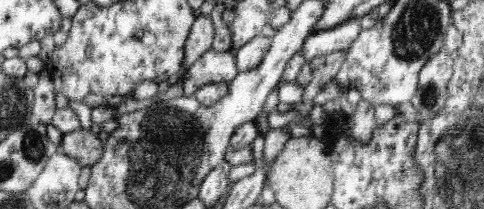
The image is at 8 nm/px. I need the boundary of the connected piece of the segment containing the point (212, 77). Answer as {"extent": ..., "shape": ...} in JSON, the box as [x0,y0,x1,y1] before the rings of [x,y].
{"extent":[183,48,239,97],"shape":[[[209,48],[188,68],[184,78],[183,96],[193,97],[209,83],[229,83],[239,74],[234,50],[217,52]]]}

